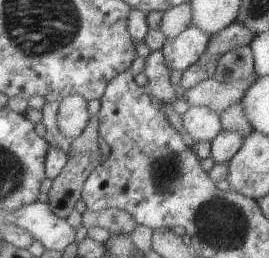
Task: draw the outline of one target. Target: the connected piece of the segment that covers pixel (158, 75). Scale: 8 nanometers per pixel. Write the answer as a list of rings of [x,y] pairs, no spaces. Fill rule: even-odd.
[[[161,50],[151,52],[145,59],[144,73],[148,76],[149,93],[155,102],[172,105],[179,98],[178,89],[170,82],[171,71],[166,65]]]

